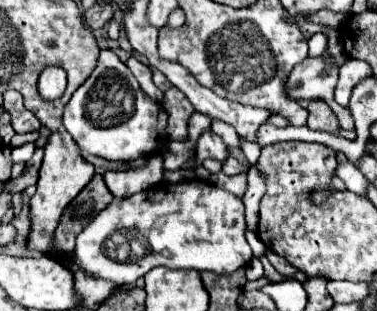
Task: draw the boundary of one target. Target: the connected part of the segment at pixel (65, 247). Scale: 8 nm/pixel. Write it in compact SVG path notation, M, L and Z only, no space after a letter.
M94 175L92 181L74 197L74 201L64 209L60 223L54 233L54 243L50 245L50 255L70 253L74 249L76 235L104 209L112 203L114 195L104 185L102 175Z

